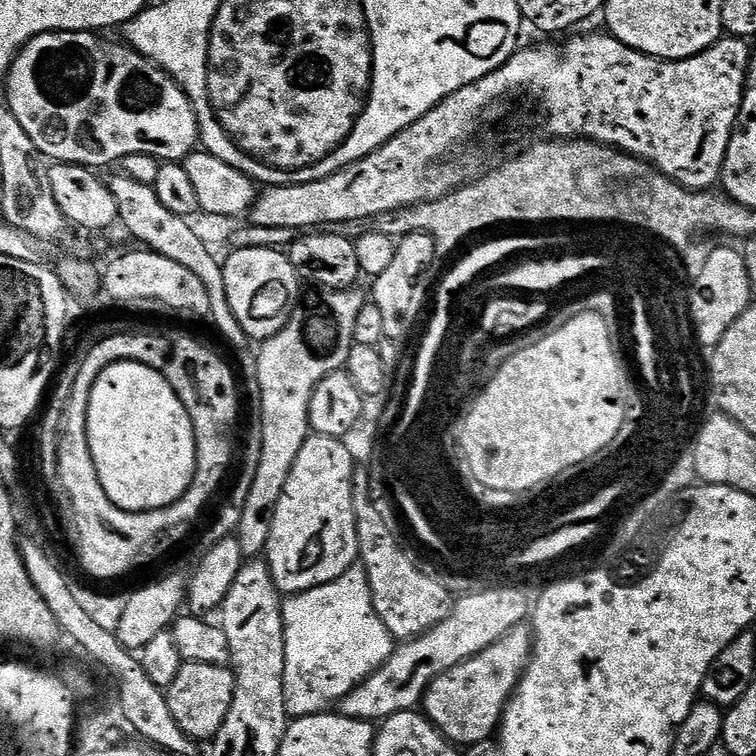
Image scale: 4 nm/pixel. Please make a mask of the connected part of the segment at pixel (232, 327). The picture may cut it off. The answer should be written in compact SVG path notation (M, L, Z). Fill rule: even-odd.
M117 174L113 180L107 181L108 189L114 194L114 202L118 202L119 223L130 235L134 236L147 251L157 252L166 258L174 258L174 262L181 263L188 270L193 271L206 286L206 294L210 297L208 316L214 327L220 331L220 336L228 344L236 348L244 348L250 344L250 337L244 333L238 318L234 318L234 310L230 310L230 298L226 298L226 278L224 265L214 253L208 249L208 244L191 228L185 217L166 210L158 199L155 187L151 184L134 182L134 178Z

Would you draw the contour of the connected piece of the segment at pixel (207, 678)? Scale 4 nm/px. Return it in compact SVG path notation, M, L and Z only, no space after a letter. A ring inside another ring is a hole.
M189 660L181 663L177 676L166 689L170 713L192 740L211 741L224 713L232 709L235 689L236 675L231 667L222 664L207 664L201 660Z

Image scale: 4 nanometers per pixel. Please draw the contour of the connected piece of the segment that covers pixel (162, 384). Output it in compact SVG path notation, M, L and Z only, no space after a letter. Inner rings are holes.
M138 362L106 366L98 382L94 382L90 406L86 411L86 425L90 454L98 470L102 490L106 490L114 506L127 512L153 512L184 499L196 473L194 426L190 422L190 414L186 414L186 406L182 406L161 369L142 366Z

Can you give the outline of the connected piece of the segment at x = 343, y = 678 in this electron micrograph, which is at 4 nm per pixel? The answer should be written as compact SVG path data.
M354 566L350 570L346 570L341 576L334 578L334 582L326 582L317 588L311 588L305 592L300 592L296 596L287 597L287 599L283 601L282 607L284 610L284 649L286 650L284 703L288 706L289 717L299 718L301 716L314 716L325 710L331 709L333 705L343 700L346 694L350 694L356 689L366 677L370 674L374 674L374 670L381 668L386 662L386 658L390 658L390 654L394 647L394 641L392 635L386 630L382 618L378 618L378 614L374 610L370 582L368 581L366 570L362 566Z

